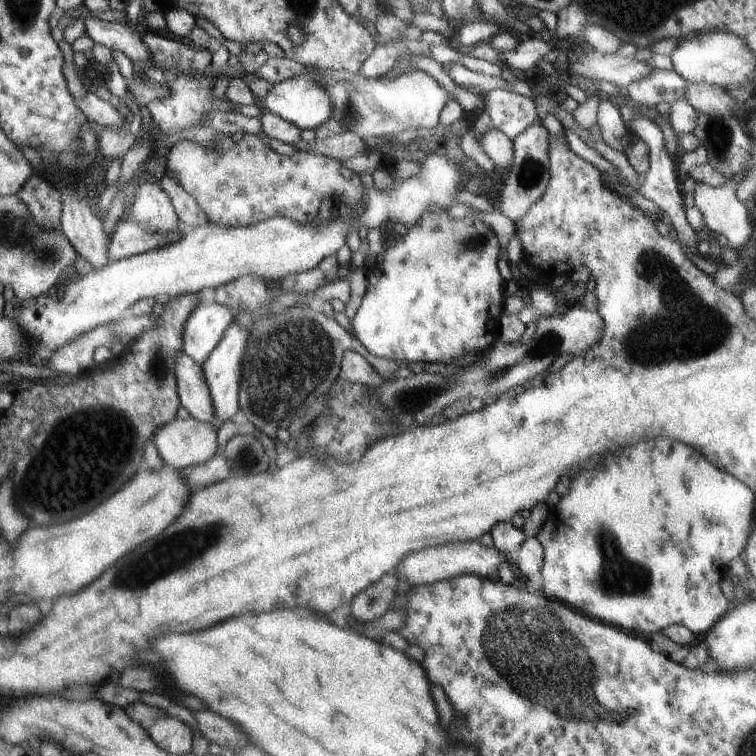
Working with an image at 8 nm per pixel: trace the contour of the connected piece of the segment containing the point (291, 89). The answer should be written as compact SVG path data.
M292 77L273 85L264 104L270 113L291 122L301 131L317 129L333 115L332 99L328 91L323 89L324 86L322 81L317 81L314 77Z

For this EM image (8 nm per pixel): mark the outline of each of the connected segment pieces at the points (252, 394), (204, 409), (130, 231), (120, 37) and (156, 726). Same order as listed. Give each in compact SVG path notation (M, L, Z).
M297 304L257 320L249 330L239 384L239 406L248 422L266 436L273 436L278 428L288 430L292 436L300 433L324 408L328 391L340 374L342 354L354 346L356 342L334 317L328 317L308 305Z
M178 353L173 361L175 362L175 381L181 405L196 420L213 424L218 428L220 422L214 416L211 396L202 367L186 353Z
M128 217L120 220L115 226L107 246L107 253L110 261L119 261L135 254L144 254L162 246L168 246L174 238L179 239L181 236L178 229L174 233L146 232L132 217Z
M87 16L84 20L85 35L95 43L124 52L132 62L140 62L140 66L151 66L150 51L139 39L140 30L130 23L109 23Z
M169 715L154 720L152 726L145 731L163 751L170 754L187 755L192 750L194 730Z

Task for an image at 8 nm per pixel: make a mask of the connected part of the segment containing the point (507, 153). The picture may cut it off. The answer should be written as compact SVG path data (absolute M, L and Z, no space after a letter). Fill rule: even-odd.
M491 126L481 138L480 146L494 162L496 170L508 172L513 165L514 149L513 141L506 134Z

